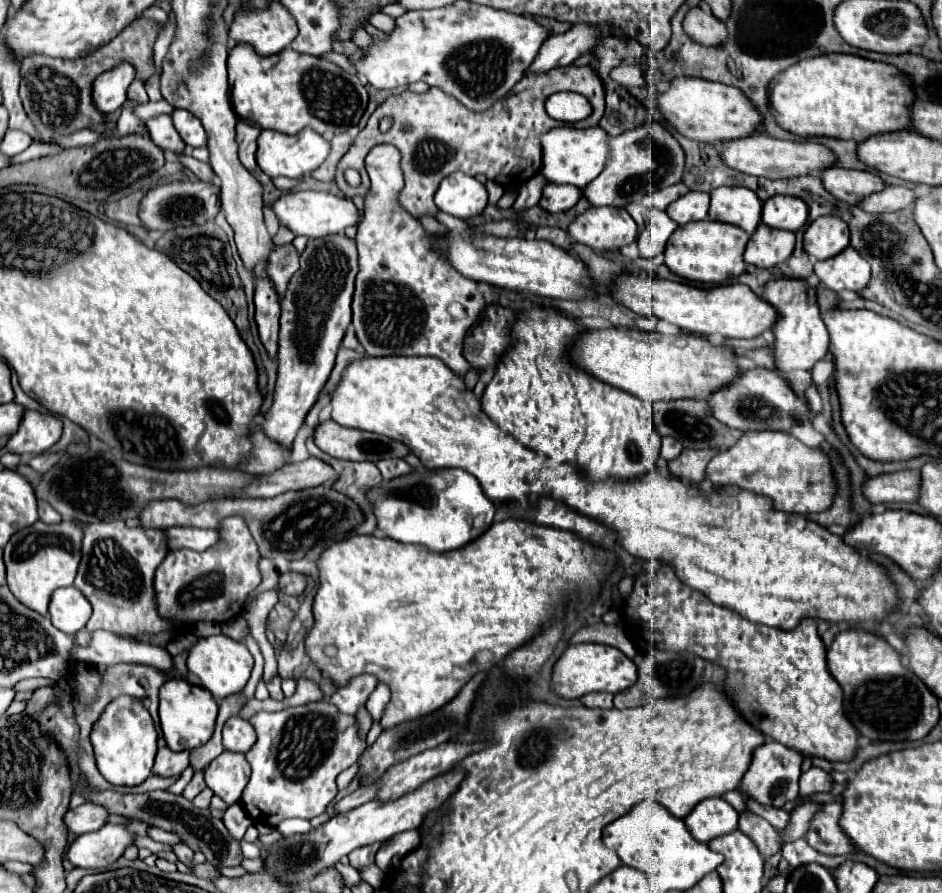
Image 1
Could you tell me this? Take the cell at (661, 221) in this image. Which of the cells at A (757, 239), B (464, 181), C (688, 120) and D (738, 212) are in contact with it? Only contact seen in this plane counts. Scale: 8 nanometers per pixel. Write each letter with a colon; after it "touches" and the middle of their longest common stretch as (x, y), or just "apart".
A: apart
B: apart
C: apart
D: apart

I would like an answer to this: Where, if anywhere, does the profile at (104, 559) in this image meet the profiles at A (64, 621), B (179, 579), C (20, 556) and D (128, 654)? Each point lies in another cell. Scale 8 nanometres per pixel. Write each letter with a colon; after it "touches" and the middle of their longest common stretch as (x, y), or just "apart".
A: touches (89, 604)
B: touches (155, 594)
C: touches (80, 553)
D: touches (108, 631)

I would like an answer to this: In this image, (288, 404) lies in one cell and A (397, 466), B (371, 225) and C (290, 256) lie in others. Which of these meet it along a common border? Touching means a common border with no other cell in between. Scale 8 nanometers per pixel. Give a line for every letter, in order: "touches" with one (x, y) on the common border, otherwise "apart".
A: apart
B: touches (354, 280)
C: touches (292, 276)

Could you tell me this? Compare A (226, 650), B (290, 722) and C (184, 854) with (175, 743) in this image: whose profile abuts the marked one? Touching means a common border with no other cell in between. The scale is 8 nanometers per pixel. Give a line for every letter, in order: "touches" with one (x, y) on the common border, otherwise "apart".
A: touches (210, 692)
B: apart
C: apart

